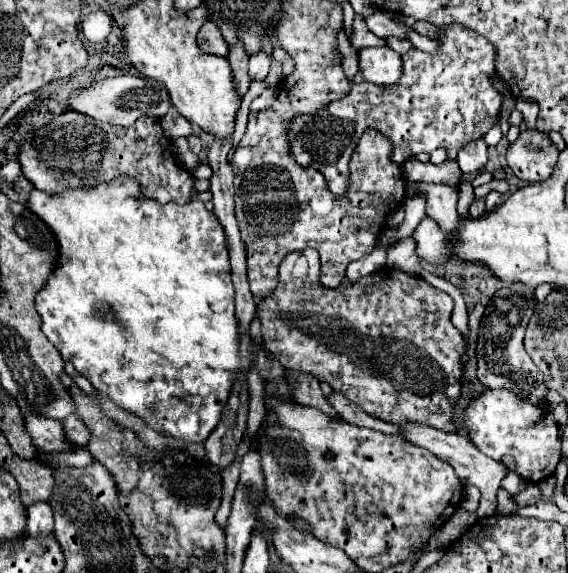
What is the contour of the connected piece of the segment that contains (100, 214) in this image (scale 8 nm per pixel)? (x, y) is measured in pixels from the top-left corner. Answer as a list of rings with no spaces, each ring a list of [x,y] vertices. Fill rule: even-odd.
[[[114,179],[100,183],[94,189],[70,189],[56,195],[50,195],[46,191],[34,189],[30,193],[30,199],[26,207],[38,215],[52,231],[58,241],[58,259],[54,265],[54,271],[50,273],[48,281],[36,295],[36,311],[42,319],[42,331],[48,337],[48,341],[60,351],[64,361],[72,361],[78,373],[82,373],[100,393],[108,395],[118,407],[126,409],[128,413],[134,413],[142,417],[152,429],[172,435],[174,439],[184,439],[192,443],[202,443],[206,437],[214,431],[216,423],[222,417],[224,401],[230,395],[234,375],[238,371],[248,371],[250,363],[254,363],[260,371],[260,377],[268,377],[270,361],[266,357],[264,349],[256,349],[250,335],[238,333],[238,321],[234,319],[234,293],[230,289],[230,269],[228,269],[228,251],[224,245],[224,231],[220,221],[210,213],[204,203],[192,201],[188,205],[176,205],[176,203],[158,203],[156,199],[146,199],[138,191],[136,179]]]

